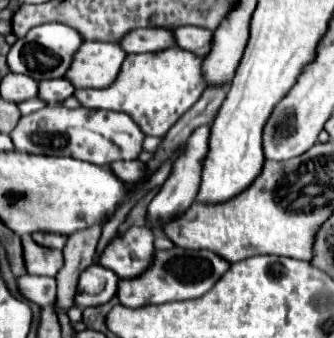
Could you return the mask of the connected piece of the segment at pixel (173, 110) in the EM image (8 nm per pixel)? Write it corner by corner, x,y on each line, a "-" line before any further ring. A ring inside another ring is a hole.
170,48
152,54
128,54
112,86
104,90
76,90
74,96
84,108
126,112
140,124
144,134
164,136
176,120
198,102
204,88
202,58
182,48

